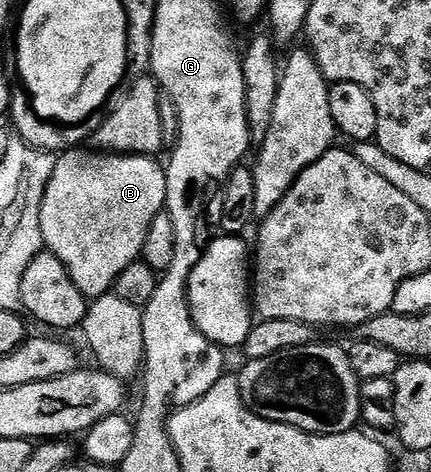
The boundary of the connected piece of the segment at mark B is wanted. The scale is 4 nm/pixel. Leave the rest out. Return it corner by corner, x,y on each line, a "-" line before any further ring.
70,148
58,157
55,164
55,172
51,172
51,180
47,180
47,188
43,192
43,204
41,205
41,231
45,241
44,249
50,254
59,256
71,276
75,280
75,288
85,294
86,299
101,298
112,291
114,284
119,280
123,271
132,262
141,258
141,249
147,240
147,228
151,228
151,220
165,210
165,171
166,167
157,163
158,159
143,154
114,154
112,152
94,152
89,148

